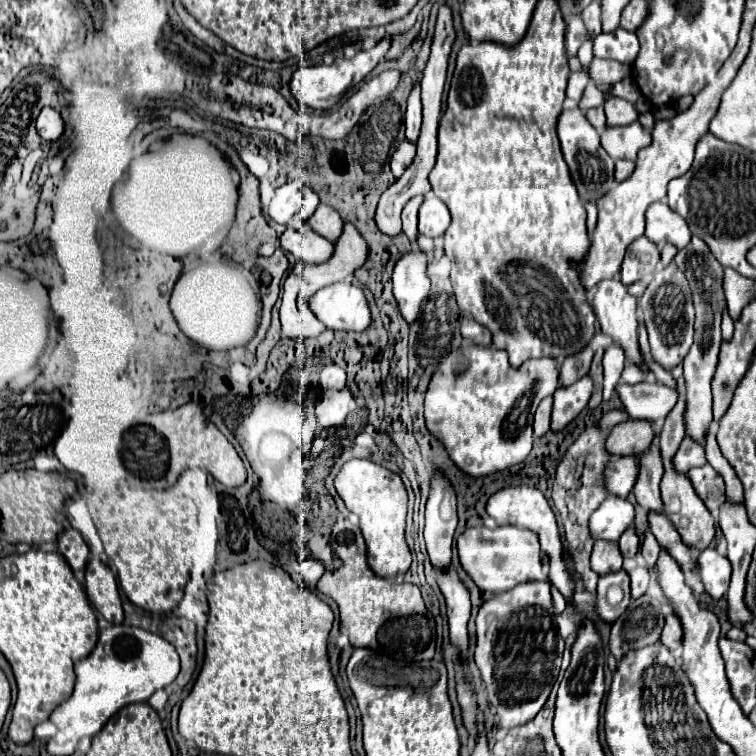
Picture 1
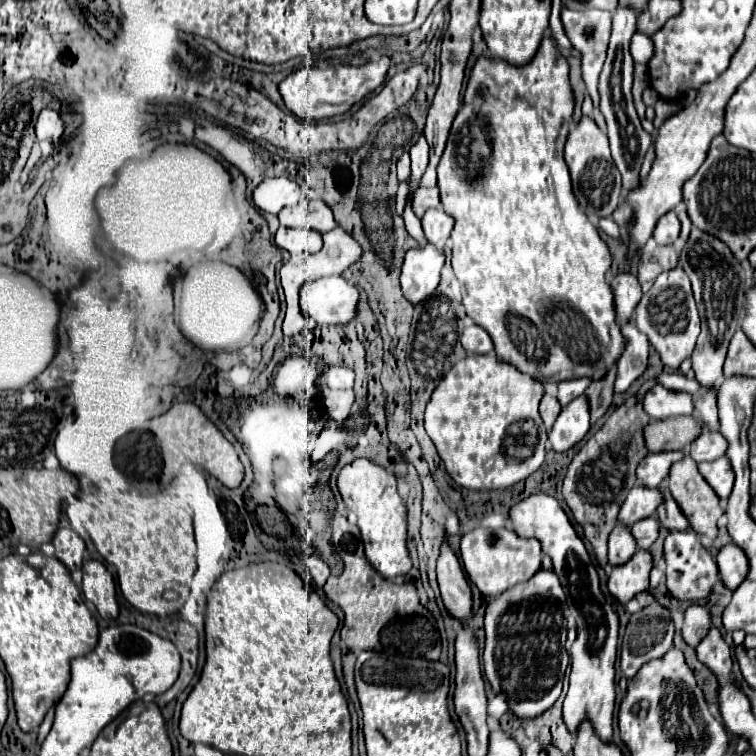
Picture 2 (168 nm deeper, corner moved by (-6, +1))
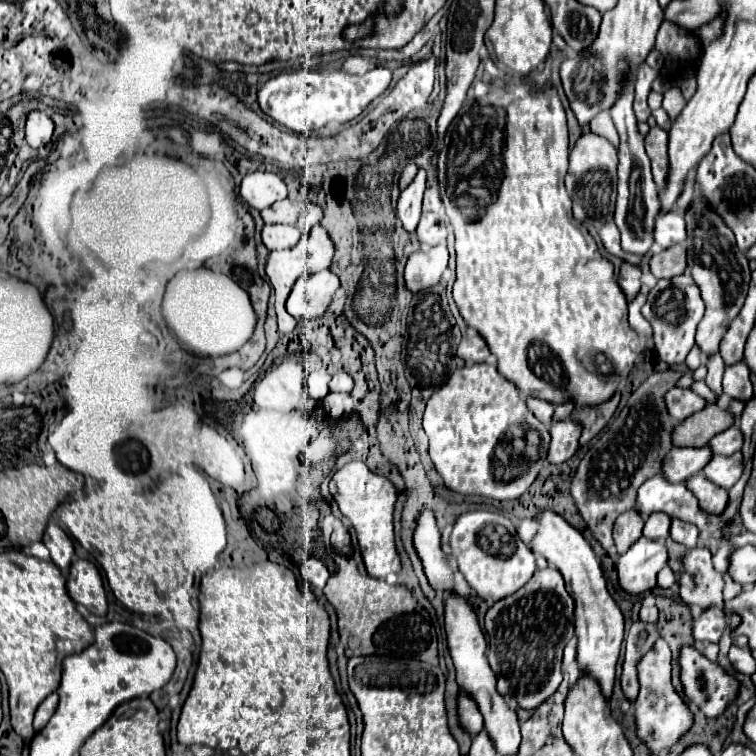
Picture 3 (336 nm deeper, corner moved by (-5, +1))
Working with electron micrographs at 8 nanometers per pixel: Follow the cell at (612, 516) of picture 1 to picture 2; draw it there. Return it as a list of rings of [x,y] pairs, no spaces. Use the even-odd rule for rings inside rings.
[[[637,485],[635,489],[629,491],[627,501],[623,503],[623,507],[619,511],[619,523],[633,525],[635,521],[649,517],[663,503],[665,503],[665,495],[659,489],[649,489],[645,485]],[[631,517],[635,517],[635,519],[631,519]]]

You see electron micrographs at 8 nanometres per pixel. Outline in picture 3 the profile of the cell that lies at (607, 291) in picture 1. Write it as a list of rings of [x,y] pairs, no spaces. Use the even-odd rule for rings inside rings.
[[[622,263],[618,273],[618,285],[622,287],[628,301],[632,301],[640,291],[640,269],[632,263]]]

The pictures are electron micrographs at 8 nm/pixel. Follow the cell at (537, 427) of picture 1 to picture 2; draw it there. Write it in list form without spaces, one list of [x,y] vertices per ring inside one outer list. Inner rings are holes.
[[[545,393],[543,399],[541,399],[541,403],[539,403],[539,411],[541,411],[541,419],[545,421],[545,427],[549,431],[553,427],[555,419],[557,419],[559,411],[561,411],[561,405],[559,405],[557,397],[553,397],[551,393]]]

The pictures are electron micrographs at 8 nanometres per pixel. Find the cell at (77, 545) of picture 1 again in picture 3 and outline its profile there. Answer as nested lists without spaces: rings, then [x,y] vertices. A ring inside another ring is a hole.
[[[50,523],[44,531],[42,543],[50,549],[50,559],[62,569],[68,571],[72,557],[74,557],[74,543],[72,539],[66,535],[66,531],[62,531],[56,523]]]

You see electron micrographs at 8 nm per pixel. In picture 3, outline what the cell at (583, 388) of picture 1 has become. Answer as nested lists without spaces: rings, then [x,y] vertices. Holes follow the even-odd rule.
[[[558,421],[550,427],[550,449],[548,449],[548,461],[562,463],[570,459],[578,447],[580,447],[580,433],[582,427],[578,427],[578,421]]]

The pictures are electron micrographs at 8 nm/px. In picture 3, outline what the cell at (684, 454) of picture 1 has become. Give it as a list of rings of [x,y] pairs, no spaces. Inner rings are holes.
[[[730,427],[718,435],[714,435],[714,439],[710,439],[710,451],[714,451],[714,455],[732,455],[736,451],[740,451],[742,447],[742,433],[736,427]]]

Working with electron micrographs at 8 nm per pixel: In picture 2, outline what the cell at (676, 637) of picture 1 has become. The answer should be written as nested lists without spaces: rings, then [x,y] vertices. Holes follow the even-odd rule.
[[[691,605],[685,611],[685,621],[683,621],[683,639],[687,645],[697,647],[701,643],[701,639],[709,633],[711,629],[711,613],[707,607],[703,605]]]

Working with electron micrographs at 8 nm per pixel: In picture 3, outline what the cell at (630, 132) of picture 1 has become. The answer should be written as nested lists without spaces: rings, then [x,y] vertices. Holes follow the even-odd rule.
[[[634,77],[626,79],[626,87],[622,89],[622,95],[618,95],[618,103],[610,107],[610,117],[614,121],[614,127],[620,135],[620,147],[618,147],[618,197],[616,197],[616,211],[614,221],[622,233],[622,249],[634,255],[644,255],[650,251],[654,239],[654,219],[658,217],[660,203],[658,203],[658,189],[652,181],[650,173],[650,159],[644,151],[644,137],[638,131],[638,121],[632,109],[634,99]]]

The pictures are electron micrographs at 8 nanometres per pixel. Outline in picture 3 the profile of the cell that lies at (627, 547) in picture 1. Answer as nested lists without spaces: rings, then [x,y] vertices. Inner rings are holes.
[[[654,513],[646,519],[644,523],[644,537],[646,539],[654,539],[654,541],[664,541],[668,537],[668,529],[670,529],[670,515],[666,513]]]

